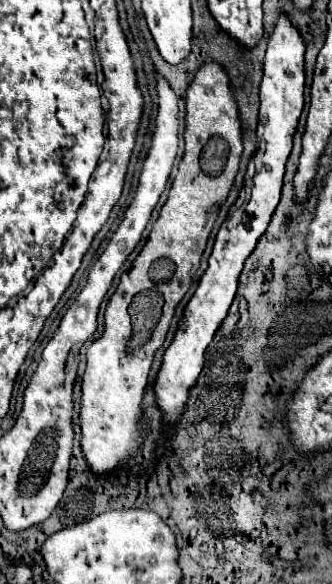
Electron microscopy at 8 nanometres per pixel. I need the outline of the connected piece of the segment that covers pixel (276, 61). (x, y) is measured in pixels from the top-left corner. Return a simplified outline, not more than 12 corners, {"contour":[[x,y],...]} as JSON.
{"contour":[[267,42],[257,150],[209,268],[165,350],[155,394],[179,418],[245,258],[279,204],[303,110],[305,44]]}

